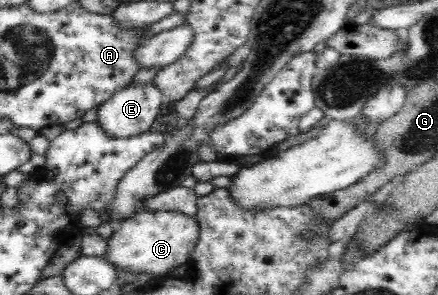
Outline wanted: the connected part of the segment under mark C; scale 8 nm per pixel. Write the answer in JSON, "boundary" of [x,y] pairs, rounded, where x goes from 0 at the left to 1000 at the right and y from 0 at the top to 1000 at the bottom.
{"boundary":[[[363,712],[313,719],[292,742],[269,756],[244,817],[244,854],[235,875],[251,888],[265,922],[306,922],[311,932],[372,936],[390,932],[404,902],[427,898],[445,834],[454,827],[457,763],[438,729],[404,712]]]}

